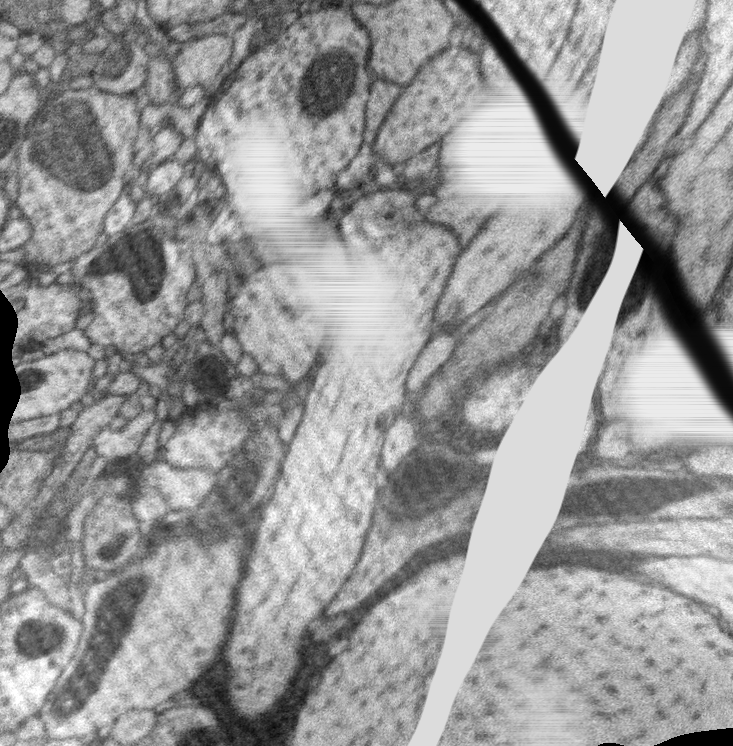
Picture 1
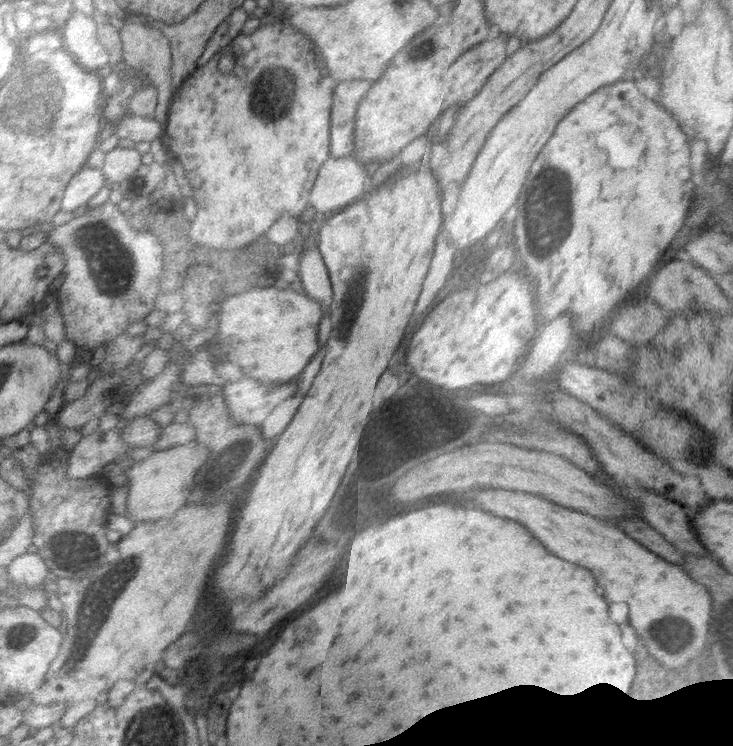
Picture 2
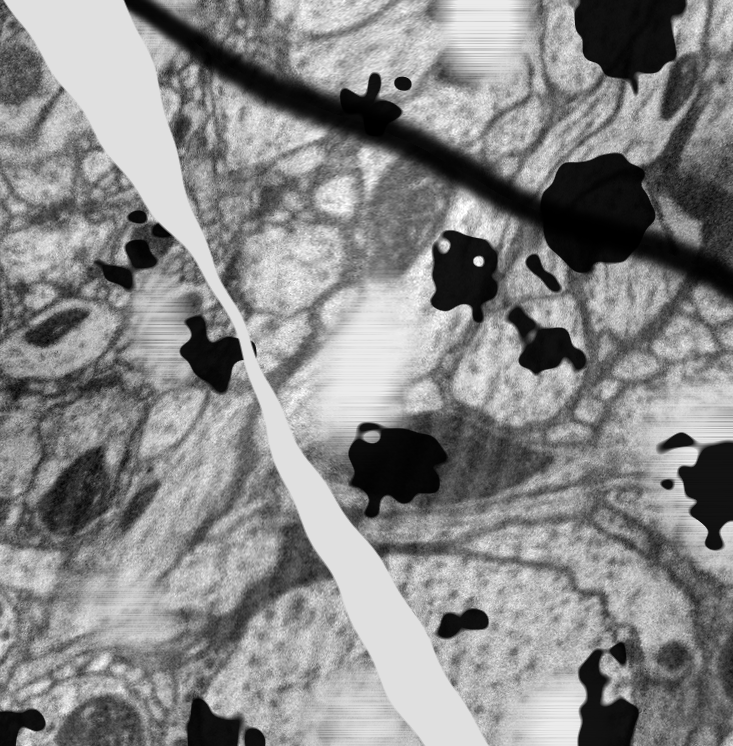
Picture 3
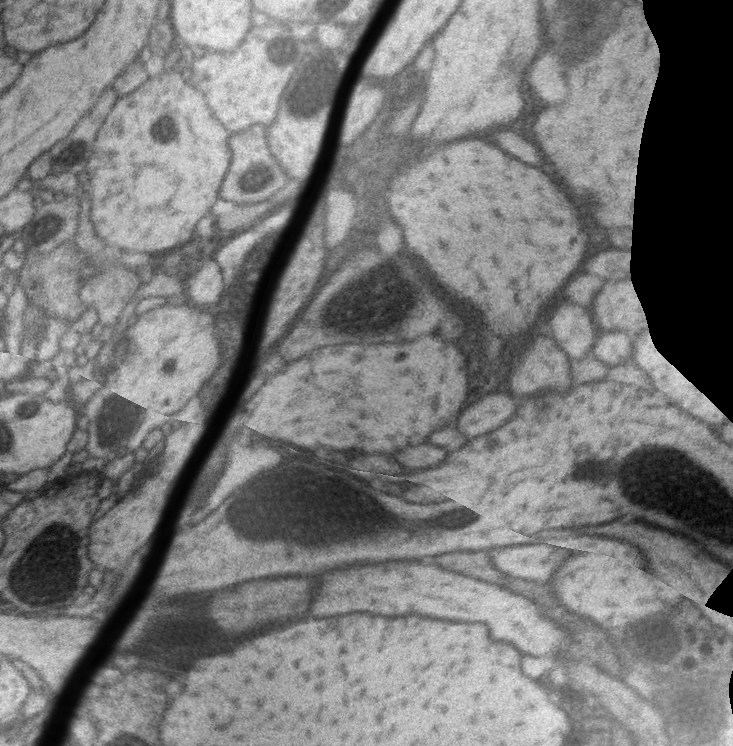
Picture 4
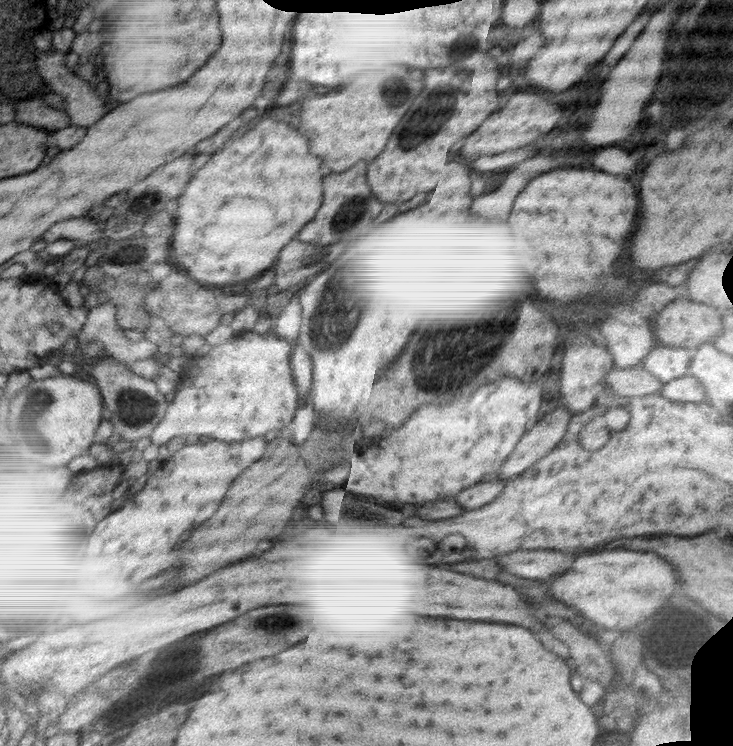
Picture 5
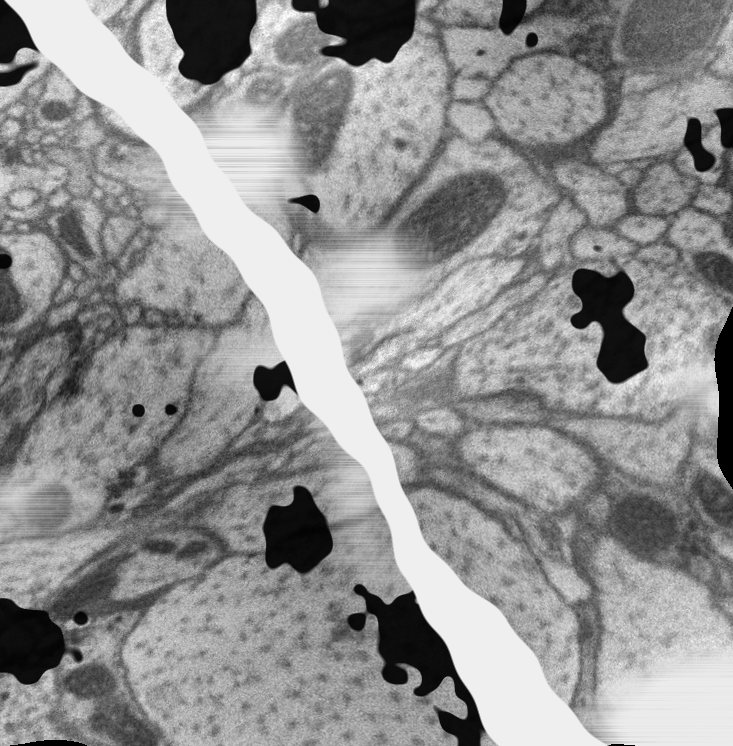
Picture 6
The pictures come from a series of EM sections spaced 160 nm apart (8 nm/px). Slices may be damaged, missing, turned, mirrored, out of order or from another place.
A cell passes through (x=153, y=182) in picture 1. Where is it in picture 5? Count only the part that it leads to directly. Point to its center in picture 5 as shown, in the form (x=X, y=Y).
(x=83, y=232)

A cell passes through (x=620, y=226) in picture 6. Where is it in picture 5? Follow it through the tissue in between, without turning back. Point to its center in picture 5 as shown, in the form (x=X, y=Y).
(x=667, y=363)

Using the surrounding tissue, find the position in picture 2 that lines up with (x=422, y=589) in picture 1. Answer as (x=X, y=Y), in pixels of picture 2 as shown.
(x=380, y=540)

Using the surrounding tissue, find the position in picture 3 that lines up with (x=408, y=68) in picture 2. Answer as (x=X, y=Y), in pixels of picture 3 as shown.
(x=451, y=87)

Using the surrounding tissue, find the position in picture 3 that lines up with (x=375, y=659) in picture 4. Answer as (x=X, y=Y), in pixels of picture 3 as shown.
(x=464, y=601)

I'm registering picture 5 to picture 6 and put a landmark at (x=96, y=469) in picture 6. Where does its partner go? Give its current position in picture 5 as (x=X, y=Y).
(x=155, y=553)

